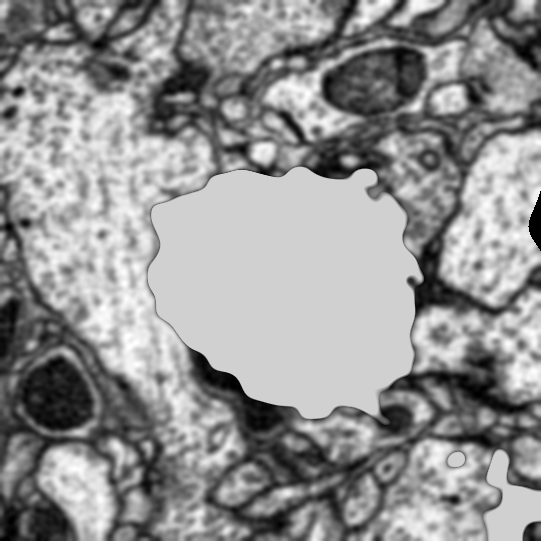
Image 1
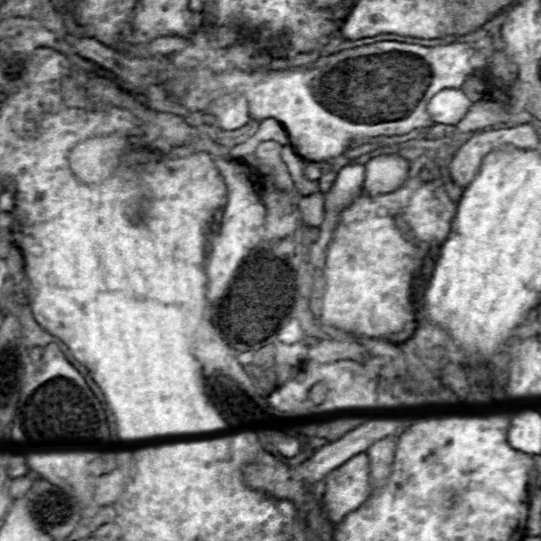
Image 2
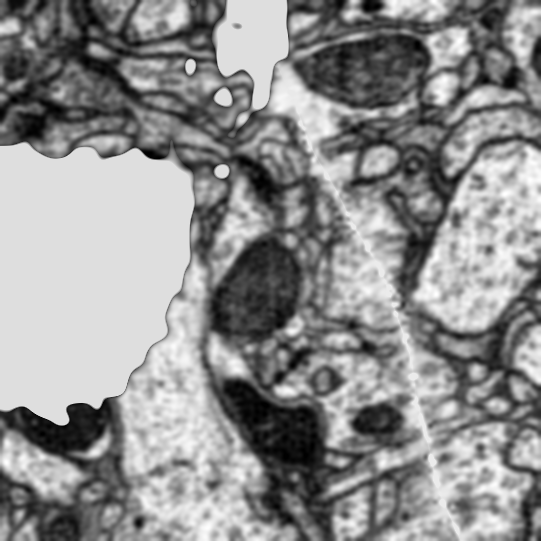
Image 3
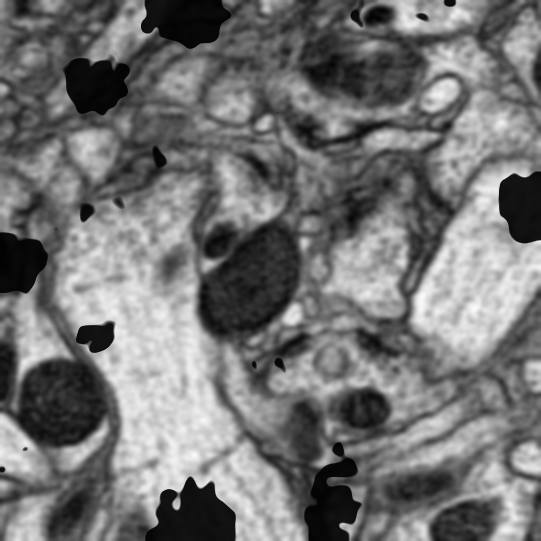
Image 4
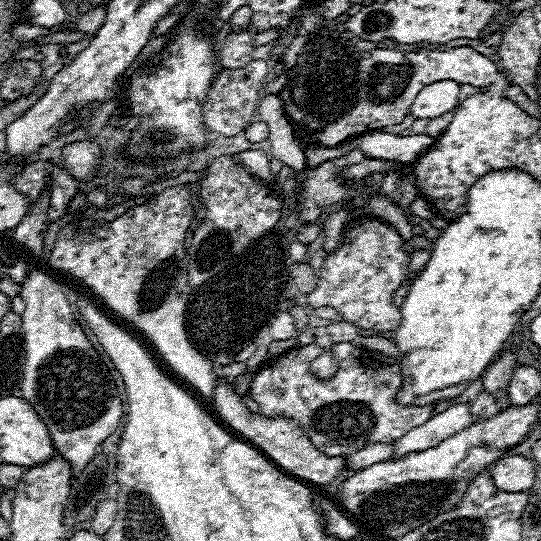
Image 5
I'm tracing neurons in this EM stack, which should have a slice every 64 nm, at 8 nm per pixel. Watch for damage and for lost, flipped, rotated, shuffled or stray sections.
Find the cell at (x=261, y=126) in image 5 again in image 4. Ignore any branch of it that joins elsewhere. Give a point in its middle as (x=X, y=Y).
(x=265, y=123)

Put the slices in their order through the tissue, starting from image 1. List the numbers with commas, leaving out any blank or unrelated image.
1, 2, 3, 4, 5

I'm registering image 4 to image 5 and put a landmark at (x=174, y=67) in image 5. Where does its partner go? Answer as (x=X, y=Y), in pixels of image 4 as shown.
(x=182, y=57)

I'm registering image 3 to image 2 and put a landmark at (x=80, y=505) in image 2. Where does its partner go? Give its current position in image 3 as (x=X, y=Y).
(x=85, y=531)

